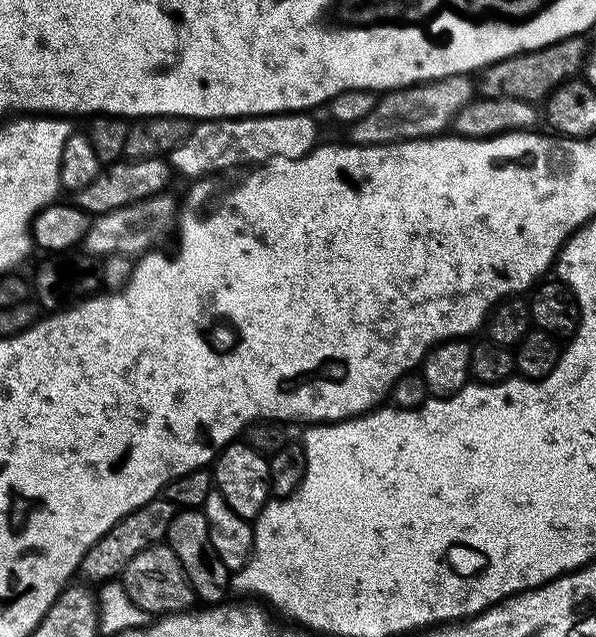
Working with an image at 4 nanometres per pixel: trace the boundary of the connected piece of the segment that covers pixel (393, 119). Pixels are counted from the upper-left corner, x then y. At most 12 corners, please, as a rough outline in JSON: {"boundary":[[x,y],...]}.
{"boundary":[[471,75],[385,91],[351,143],[427,140],[474,99]]}

